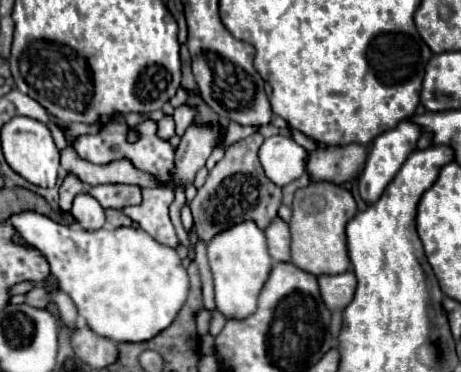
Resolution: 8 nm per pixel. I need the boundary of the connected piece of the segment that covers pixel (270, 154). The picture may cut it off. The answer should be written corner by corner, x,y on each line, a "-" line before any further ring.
271,136
263,142
259,158
265,176
277,186
285,186
305,172
309,152
289,136

